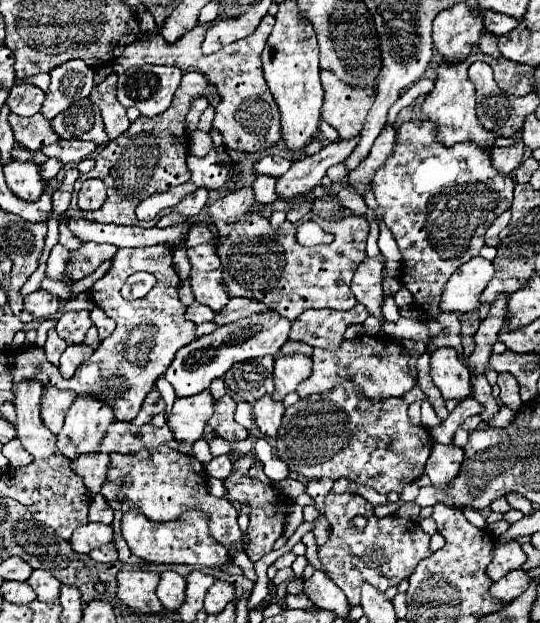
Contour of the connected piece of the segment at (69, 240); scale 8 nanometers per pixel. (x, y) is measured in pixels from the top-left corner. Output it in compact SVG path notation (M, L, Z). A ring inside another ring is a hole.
M62 223L62 225L60 225L60 243L62 243L64 247L68 247L68 249L78 249L82 241L76 239L76 237L70 233L70 229L66 227L66 223Z

